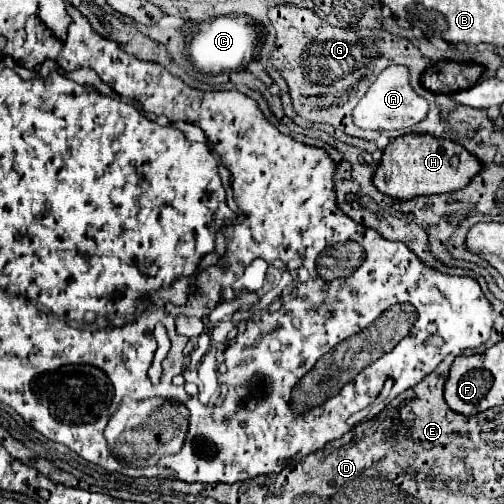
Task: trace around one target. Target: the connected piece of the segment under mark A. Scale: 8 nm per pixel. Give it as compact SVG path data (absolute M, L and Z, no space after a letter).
M391 65L387 67L381 77L369 87L365 97L359 101L359 105L353 109L353 121L363 129L403 129L413 127L421 123L429 113L429 103L425 97L417 95L409 81L409 69L403 65Z

